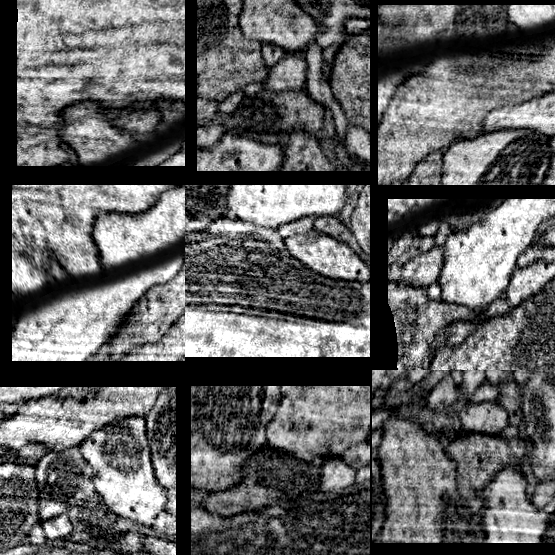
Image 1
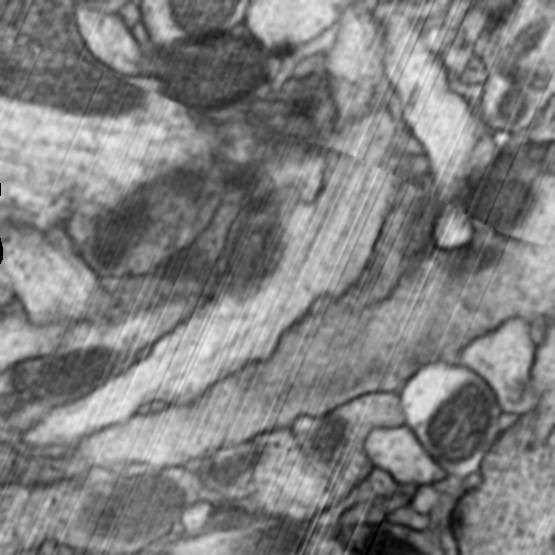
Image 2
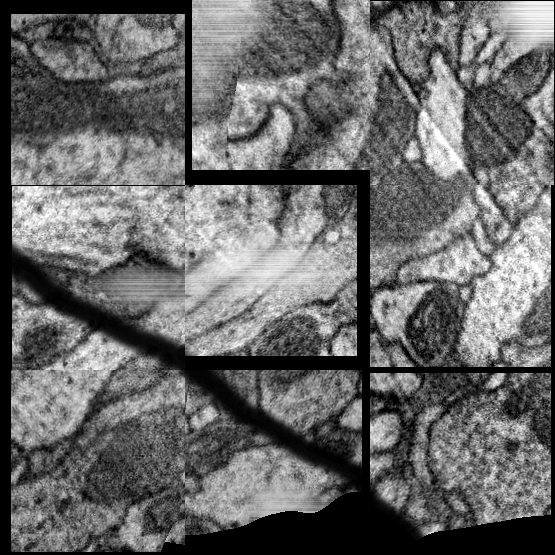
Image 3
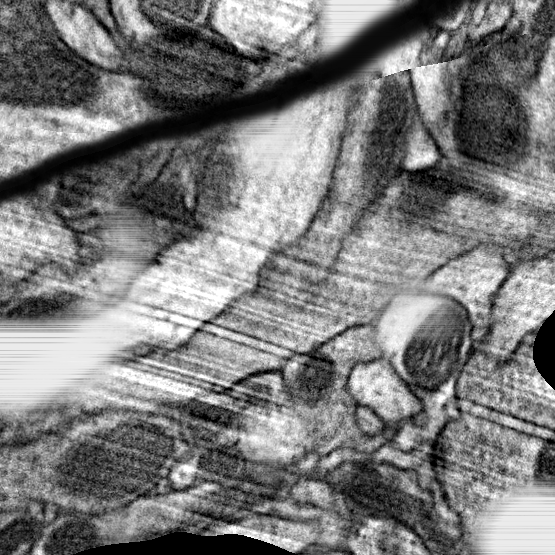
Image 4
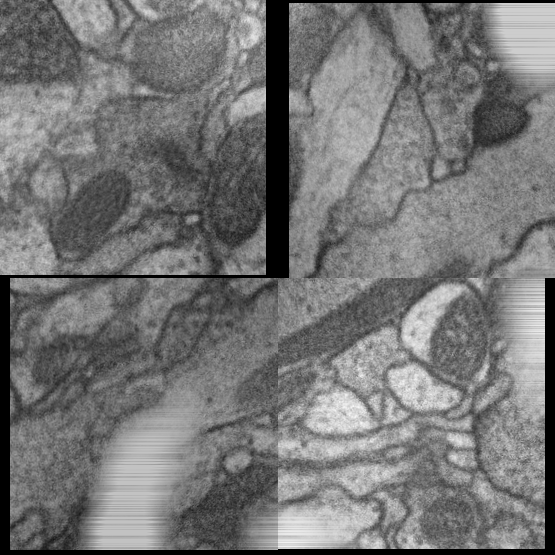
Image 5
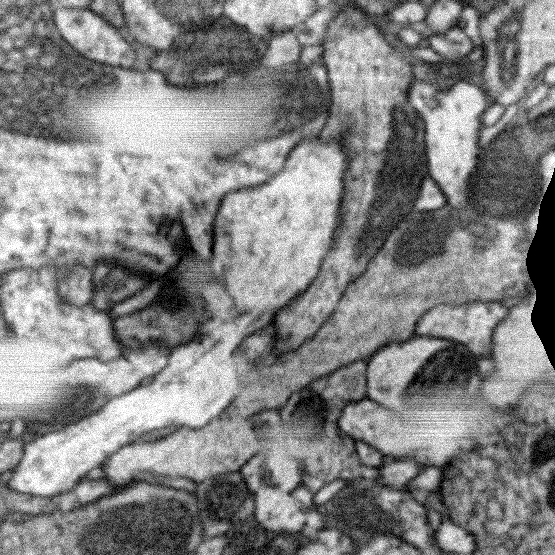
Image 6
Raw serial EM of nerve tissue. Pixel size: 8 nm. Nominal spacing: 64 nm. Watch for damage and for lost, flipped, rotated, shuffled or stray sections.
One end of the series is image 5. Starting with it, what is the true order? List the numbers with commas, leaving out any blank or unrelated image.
5, 2, 4, 6, 1, 3

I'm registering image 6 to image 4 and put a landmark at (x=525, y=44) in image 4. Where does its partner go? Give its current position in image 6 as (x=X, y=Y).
(x=552, y=120)

